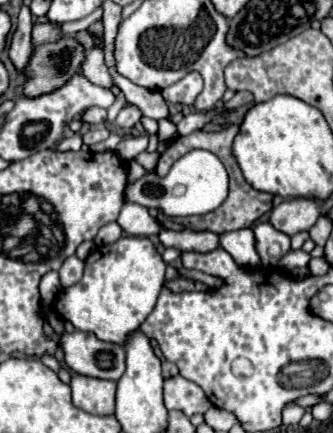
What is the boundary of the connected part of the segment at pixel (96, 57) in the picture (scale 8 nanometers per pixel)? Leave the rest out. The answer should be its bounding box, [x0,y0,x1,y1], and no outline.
[82,46,112,88]

